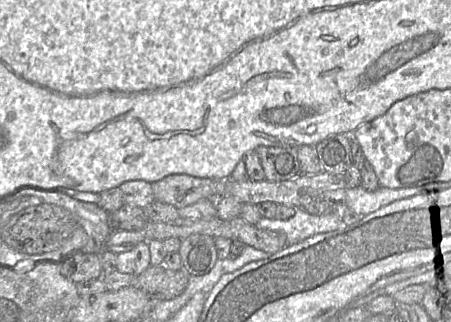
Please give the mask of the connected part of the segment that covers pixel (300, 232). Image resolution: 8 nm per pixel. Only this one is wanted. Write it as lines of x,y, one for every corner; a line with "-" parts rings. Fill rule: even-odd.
295,208
295,214
288,220
262,217
255,226
285,235
288,246
301,242
319,233
327,233
342,225
341,211
332,211
325,215
312,215
301,208

